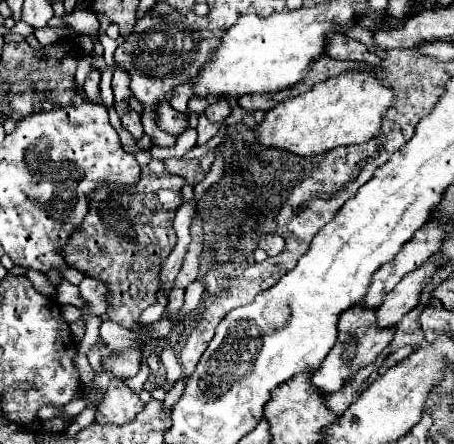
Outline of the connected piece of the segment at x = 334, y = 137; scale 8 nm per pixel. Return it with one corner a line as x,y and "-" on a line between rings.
356,71
342,73
338,77
330,77
326,81
316,83
310,91
306,91
298,97
292,97
284,103
276,105
272,111
268,111
264,121
256,127
256,141
264,147
276,147
276,149
288,151
298,157
314,157
314,155
326,153
334,147
340,147
340,145
358,145
380,133
382,117
394,105
396,95
398,93
394,89
384,87
378,79
374,79
368,73
356,73

